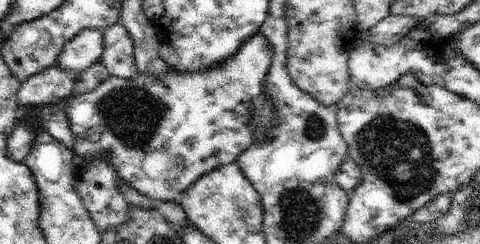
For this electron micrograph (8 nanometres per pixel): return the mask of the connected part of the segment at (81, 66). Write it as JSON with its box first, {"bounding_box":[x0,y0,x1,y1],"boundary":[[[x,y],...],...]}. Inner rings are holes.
{"bounding_box":[56,27,105,73],"boundary":[[[99,27],[83,29],[61,51],[56,66],[65,71],[81,73],[99,61],[103,53],[103,35],[105,30]]]}

